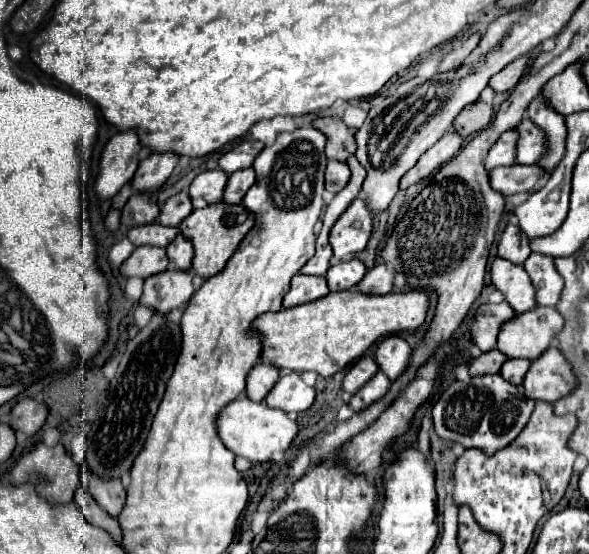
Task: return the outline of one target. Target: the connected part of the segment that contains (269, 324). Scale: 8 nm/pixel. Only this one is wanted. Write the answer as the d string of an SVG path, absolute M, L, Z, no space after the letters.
M377 264L369 270L363 280L359 282L359 290L343 290L343 292L329 292L325 298L307 302L293 308L283 308L279 312L267 312L255 326L259 332L265 334L263 354L271 364L281 370L293 372L307 372L315 370L321 376L333 376L335 372L343 370L347 364L359 360L373 344L379 340L401 334L401 332L415 332L423 326L429 308L429 294L425 290L407 290L407 292L391 292L395 272L387 268L387 264Z

